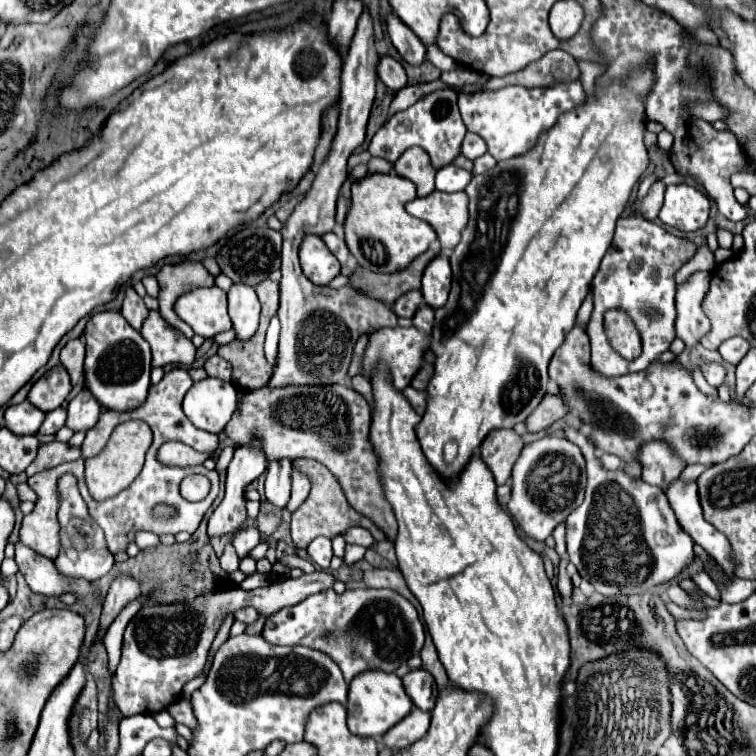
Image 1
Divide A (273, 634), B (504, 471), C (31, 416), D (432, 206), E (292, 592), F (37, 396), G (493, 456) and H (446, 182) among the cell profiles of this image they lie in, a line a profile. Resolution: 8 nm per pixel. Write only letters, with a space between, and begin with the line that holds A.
A
B G
C
D
E
F
H

